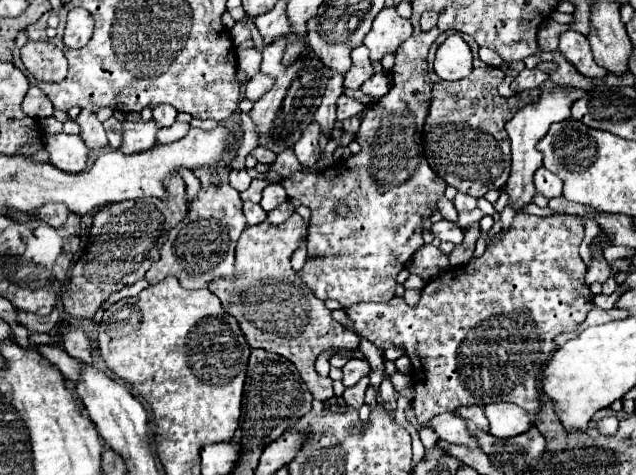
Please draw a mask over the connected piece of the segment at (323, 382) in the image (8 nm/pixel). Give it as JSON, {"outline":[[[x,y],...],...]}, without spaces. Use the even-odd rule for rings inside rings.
{"outline":[[[297,213],[281,225],[263,221],[261,225],[247,227],[237,243],[235,275],[217,277],[207,287],[221,299],[223,309],[237,319],[249,347],[287,357],[297,367],[313,399],[327,401],[333,397],[333,381],[315,371],[317,355],[329,347],[359,347],[361,339],[345,331],[343,325],[331,317],[325,303],[319,301],[293,271],[291,255],[301,241],[301,233],[303,219]]]}

